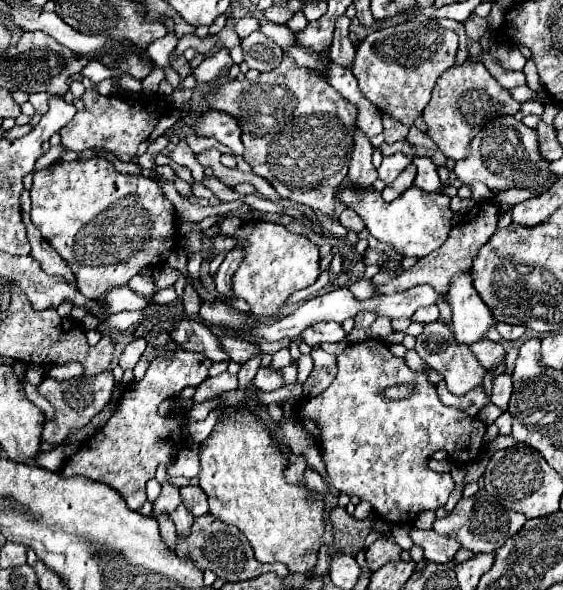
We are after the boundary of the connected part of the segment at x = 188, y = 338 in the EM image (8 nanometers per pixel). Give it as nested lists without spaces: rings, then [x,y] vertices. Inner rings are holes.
[[[177,320],[171,326],[171,338],[177,346],[193,352],[203,352],[209,360],[221,362],[227,360],[227,354],[219,348],[219,340],[211,330],[199,320]]]

